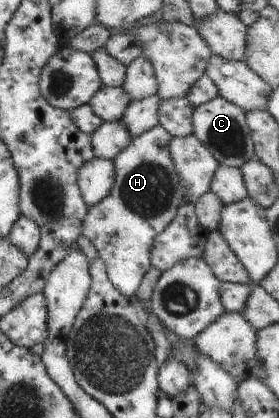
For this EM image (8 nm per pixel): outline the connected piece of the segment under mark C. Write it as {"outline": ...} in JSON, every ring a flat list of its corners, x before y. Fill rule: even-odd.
{"outline":[[220,96,215,97,212,101,195,109,192,123,194,136,209,151,219,166,240,169,247,161,256,160,246,113,234,103]]}

